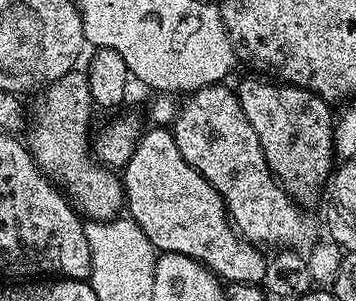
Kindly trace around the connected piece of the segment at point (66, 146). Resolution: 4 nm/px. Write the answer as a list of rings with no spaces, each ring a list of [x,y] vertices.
[[[79,72],[67,74],[51,83],[43,94],[40,110],[30,114],[31,121],[33,118],[36,123],[32,131],[31,126],[27,131],[26,145],[32,151],[32,159],[52,182],[67,191],[85,219],[107,222],[109,218],[117,217],[126,206],[124,184],[109,167],[94,160],[90,149],[88,121],[92,118],[94,103],[87,77]]]

